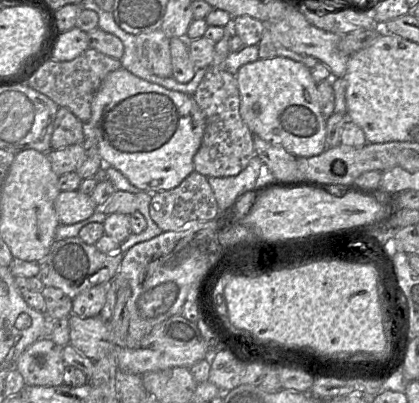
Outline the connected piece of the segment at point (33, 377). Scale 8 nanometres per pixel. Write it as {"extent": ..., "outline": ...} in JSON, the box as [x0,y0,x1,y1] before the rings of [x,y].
{"extent":[16,337,65,386],"outline":[[[42,337],[22,352],[16,369],[22,374],[26,386],[62,385],[65,370],[62,347],[49,337]]]}

